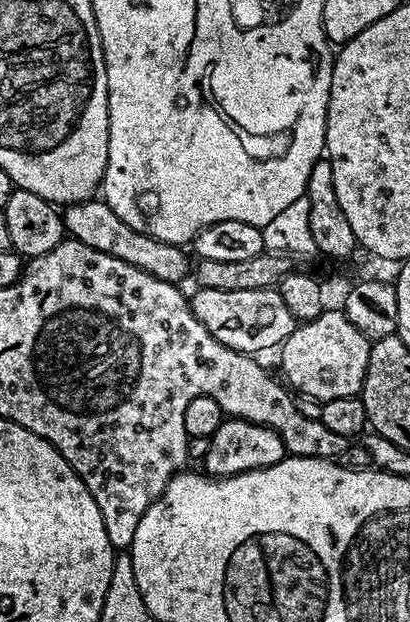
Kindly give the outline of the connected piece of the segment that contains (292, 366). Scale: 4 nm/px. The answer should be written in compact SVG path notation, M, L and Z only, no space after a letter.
M324 310L317 318L302 321L292 330L289 338L283 341L281 351L278 353L279 360L283 363L282 379L296 393L304 392L305 395L312 396L316 402L359 396L365 382L365 370L369 370L371 345L372 341L368 340L365 334L361 334L361 330L357 330L357 326L353 326L353 322L349 322L349 318L341 310L335 312Z

